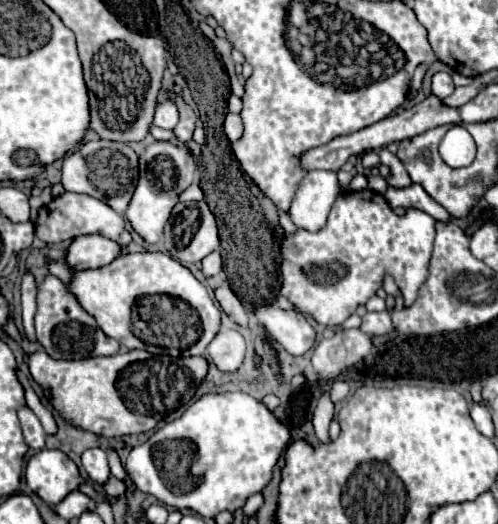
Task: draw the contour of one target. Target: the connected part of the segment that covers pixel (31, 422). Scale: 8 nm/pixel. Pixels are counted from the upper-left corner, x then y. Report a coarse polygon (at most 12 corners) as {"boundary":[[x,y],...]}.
{"boundary":[[30,408],[18,412],[22,434],[32,450],[46,442],[38,416]]}

